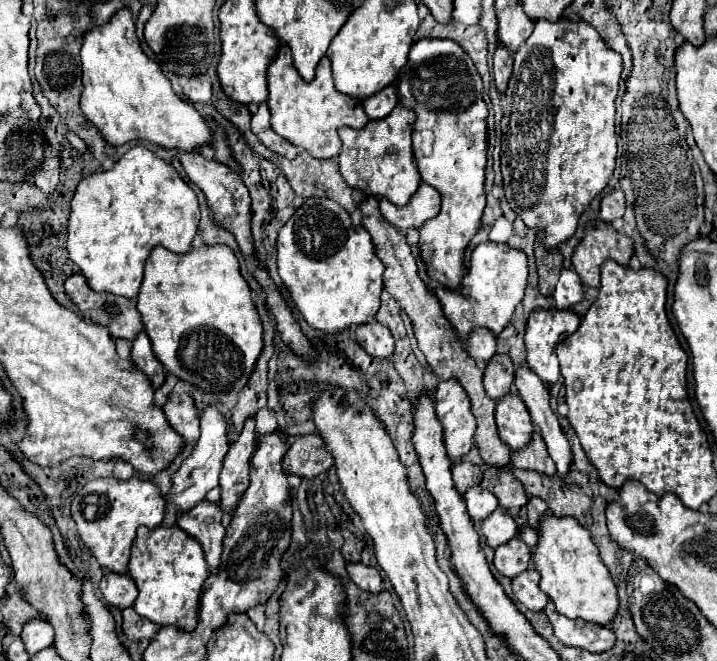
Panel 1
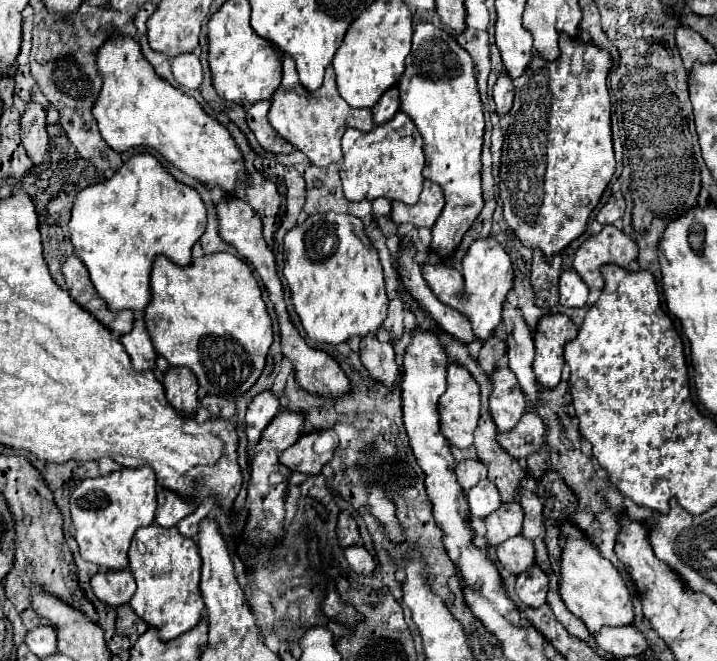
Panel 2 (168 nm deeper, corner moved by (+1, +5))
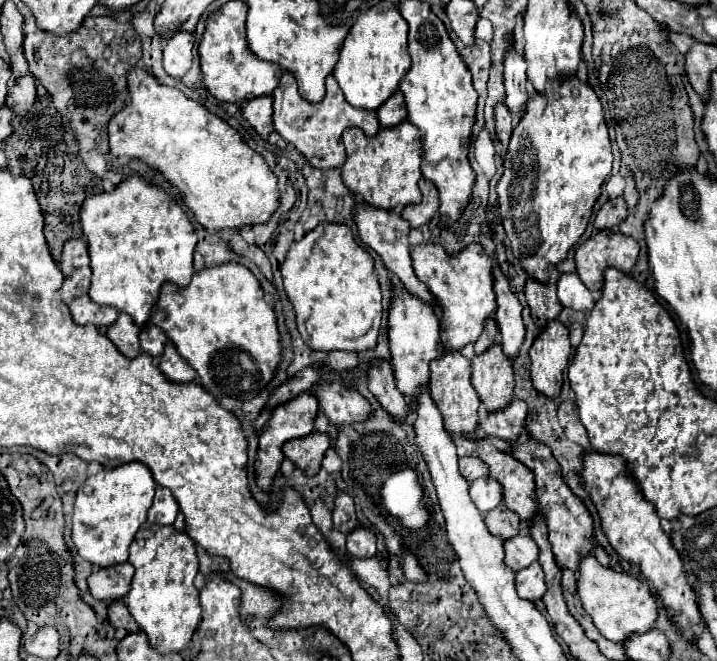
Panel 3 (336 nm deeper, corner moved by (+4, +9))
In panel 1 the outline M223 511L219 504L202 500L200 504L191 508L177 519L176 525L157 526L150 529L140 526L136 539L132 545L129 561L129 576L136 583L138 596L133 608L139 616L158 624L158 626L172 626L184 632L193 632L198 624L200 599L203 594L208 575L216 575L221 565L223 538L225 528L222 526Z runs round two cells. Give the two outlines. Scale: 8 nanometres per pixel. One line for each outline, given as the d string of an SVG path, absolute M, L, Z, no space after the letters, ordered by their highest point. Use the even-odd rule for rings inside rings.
M202 500L200 504L191 508L177 519L177 526L186 534L198 540L202 546L206 562L208 563L209 575L216 575L221 565L223 538L225 528L222 526L223 511L219 504Z
M176 525L150 529L140 526L132 545L129 576L136 583L138 596L133 608L139 616L158 624L193 632L198 624L200 599L209 568L198 540Z

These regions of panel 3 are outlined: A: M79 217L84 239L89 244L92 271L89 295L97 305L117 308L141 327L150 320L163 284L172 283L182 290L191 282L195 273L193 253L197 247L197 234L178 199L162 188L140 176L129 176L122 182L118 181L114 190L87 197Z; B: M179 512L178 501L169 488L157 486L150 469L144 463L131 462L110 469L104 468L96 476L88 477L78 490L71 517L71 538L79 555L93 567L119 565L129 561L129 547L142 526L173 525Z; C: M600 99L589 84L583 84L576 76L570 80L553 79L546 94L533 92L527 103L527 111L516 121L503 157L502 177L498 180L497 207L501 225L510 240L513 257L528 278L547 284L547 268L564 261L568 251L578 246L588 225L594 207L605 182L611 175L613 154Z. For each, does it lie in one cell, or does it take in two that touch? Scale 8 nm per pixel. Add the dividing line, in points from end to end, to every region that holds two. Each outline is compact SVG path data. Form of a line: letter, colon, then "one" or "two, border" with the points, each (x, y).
A: one
B: two, border (157, 486), (151, 504), (147, 509), (146, 524)
C: one

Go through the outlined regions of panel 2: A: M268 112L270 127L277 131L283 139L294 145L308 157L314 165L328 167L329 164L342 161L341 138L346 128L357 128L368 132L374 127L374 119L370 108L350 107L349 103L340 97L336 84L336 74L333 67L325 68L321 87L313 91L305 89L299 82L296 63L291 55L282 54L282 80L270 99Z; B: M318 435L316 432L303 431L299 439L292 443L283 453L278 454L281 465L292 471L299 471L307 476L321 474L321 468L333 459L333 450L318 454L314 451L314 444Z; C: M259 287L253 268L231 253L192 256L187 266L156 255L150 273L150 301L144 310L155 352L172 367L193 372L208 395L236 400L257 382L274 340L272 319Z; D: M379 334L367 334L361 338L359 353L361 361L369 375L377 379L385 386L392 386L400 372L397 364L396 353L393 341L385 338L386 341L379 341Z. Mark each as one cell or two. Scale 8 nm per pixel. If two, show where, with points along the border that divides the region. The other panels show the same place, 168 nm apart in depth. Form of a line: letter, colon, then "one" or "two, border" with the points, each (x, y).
A: one
B: one
C: one
D: one

